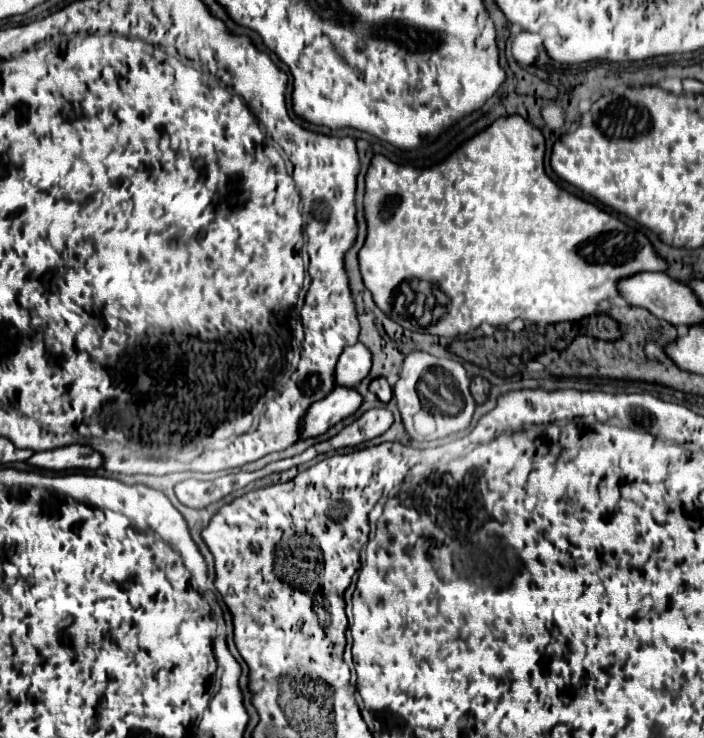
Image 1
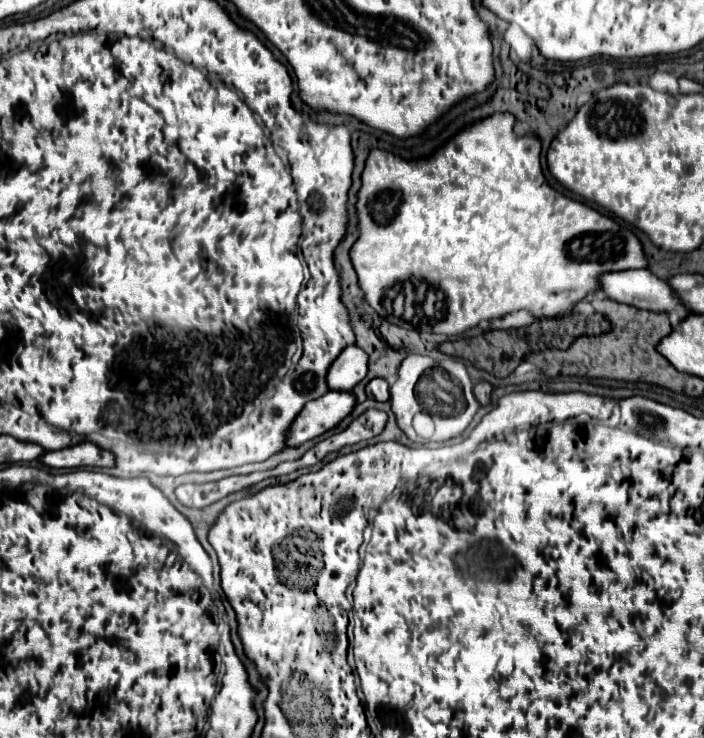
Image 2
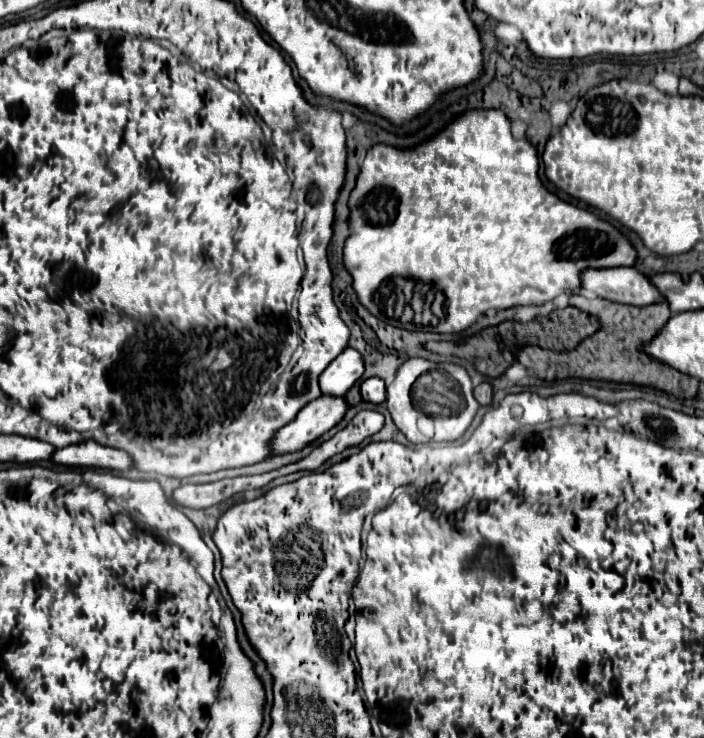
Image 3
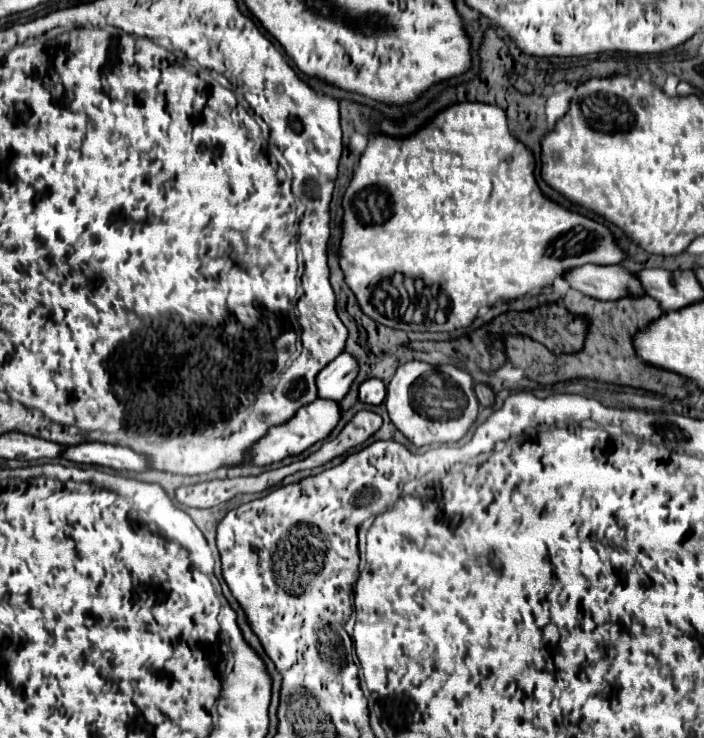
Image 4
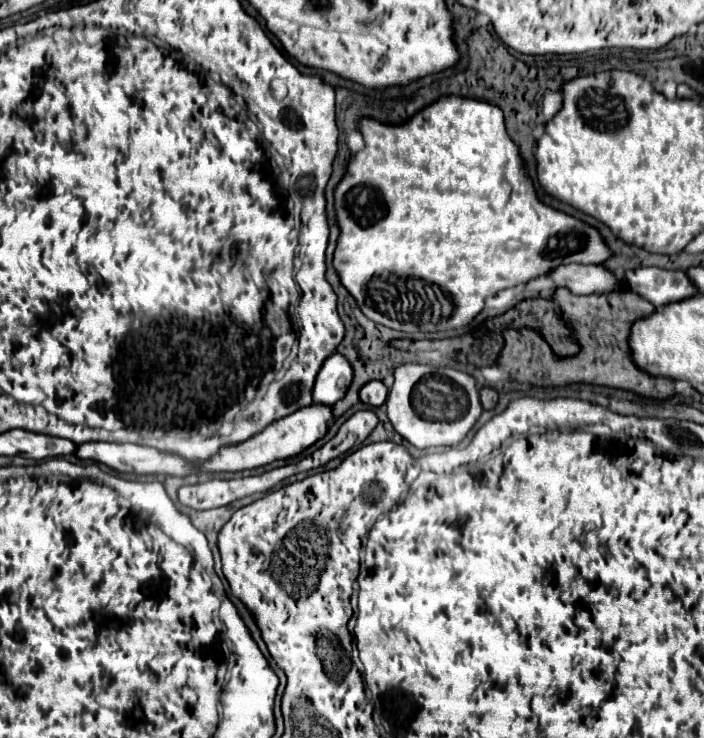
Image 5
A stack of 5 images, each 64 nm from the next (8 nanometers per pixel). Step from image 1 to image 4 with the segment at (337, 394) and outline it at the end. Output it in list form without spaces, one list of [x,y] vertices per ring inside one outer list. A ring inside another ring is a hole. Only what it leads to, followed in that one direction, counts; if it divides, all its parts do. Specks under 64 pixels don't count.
[[[318,398],[312,404],[308,404],[308,408],[300,408],[300,412],[296,412],[296,416],[292,420],[288,420],[288,424],[270,428],[268,436],[264,436],[264,440],[260,440],[260,444],[256,444],[256,452],[252,452],[250,464],[264,466],[264,464],[280,462],[288,456],[296,456],[296,454],[304,452],[306,448],[310,448],[312,444],[324,440],[334,430],[338,420],[340,420],[340,404],[334,400]]]

